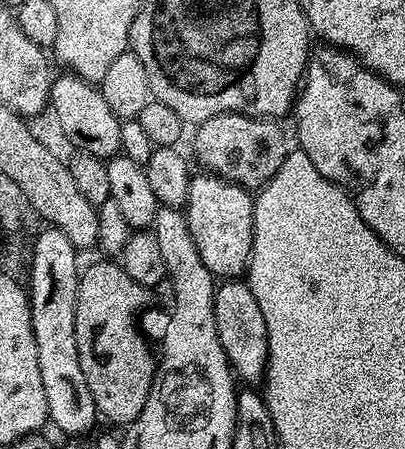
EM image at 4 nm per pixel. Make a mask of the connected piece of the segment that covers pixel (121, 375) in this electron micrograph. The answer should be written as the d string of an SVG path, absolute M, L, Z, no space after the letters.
M113 260L93 262L80 271L75 300L75 340L79 348L79 364L91 388L91 396L102 419L120 428L128 427L143 412L153 387L155 354L149 351L133 323L133 313L149 302L150 291L127 276L124 268Z

